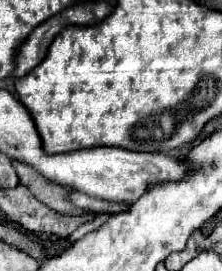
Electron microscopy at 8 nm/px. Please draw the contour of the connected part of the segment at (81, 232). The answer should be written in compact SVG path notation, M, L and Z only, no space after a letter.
M105 212L105 214L99 214L99 216L95 216L95 220L93 222L87 222L87 224L81 224L77 230L75 230L75 234L73 236L69 236L69 240L71 242L75 242L75 240L79 240L79 238L83 238L85 234L89 234L89 232L93 232L93 230L97 230L99 226L101 226L101 220L103 218L109 218L109 214Z

